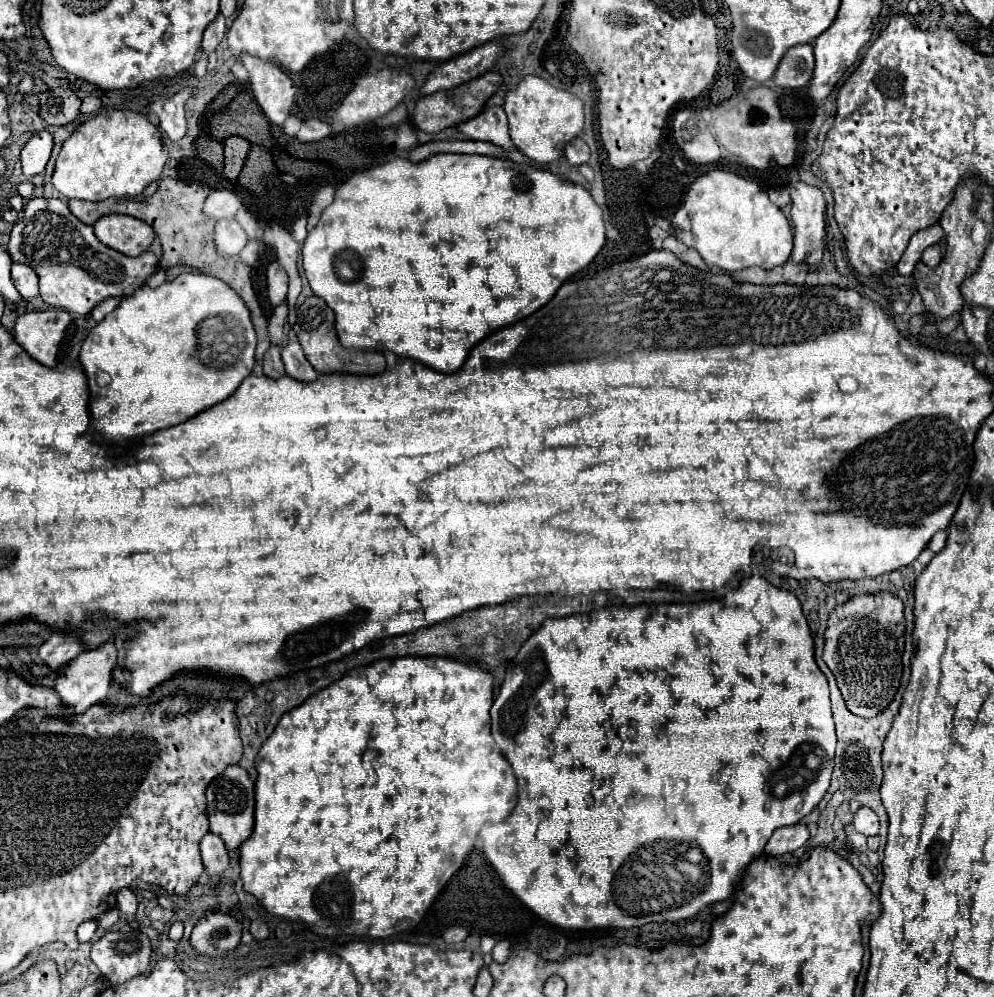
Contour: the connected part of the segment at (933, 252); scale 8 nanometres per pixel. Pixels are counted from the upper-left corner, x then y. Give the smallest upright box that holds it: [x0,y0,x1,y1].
[921,245,942,267]

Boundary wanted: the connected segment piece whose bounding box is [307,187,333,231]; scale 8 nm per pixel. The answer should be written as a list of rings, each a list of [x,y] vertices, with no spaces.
[[[323,187],[319,189],[315,195],[313,195],[313,201],[309,205],[309,219],[307,219],[307,231],[311,231],[317,221],[319,221],[319,215],[321,211],[333,201],[333,187]]]

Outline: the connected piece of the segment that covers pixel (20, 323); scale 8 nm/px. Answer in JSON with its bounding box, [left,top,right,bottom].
[15,309,71,367]

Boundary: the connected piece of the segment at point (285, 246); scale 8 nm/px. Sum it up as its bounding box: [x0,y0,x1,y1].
[263,223,302,327]

